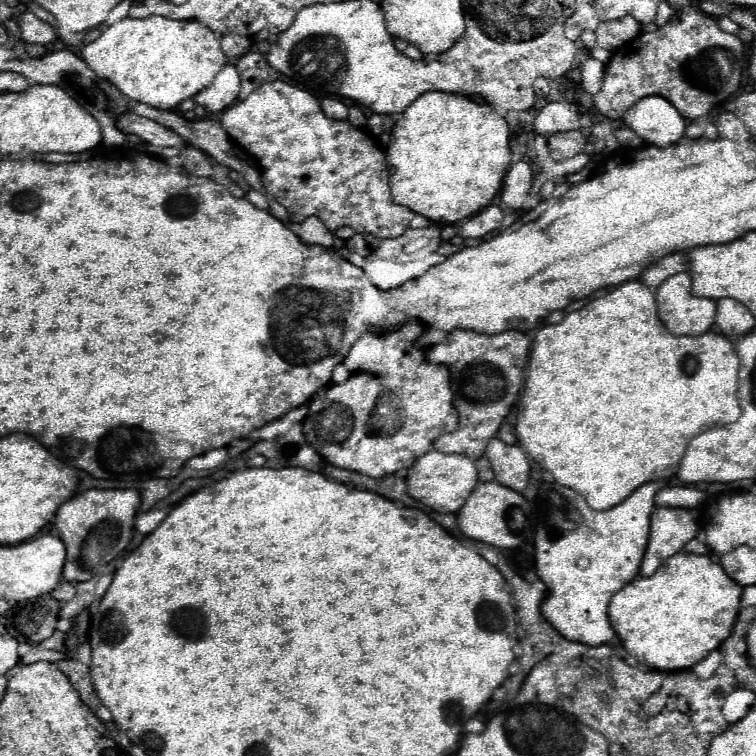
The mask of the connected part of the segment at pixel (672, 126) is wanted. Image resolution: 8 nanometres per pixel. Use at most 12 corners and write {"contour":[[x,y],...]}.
{"contour":[[662,96],[638,100],[628,128],[654,146],[684,136],[686,120]]}

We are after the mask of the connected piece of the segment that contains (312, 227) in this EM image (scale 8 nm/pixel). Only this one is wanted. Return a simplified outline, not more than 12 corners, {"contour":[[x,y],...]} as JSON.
{"contour":[[308,216],[300,224],[300,238],[306,244],[332,246],[334,234],[322,222]]}

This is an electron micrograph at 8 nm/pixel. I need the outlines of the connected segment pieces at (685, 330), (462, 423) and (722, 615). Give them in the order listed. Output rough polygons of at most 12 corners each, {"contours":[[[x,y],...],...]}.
{"contours":[[[678,272],[656,292],[658,312],[674,336],[710,332],[716,300],[690,294]],[[452,330],[448,368],[458,426],[434,450],[484,454],[518,396],[528,338]],[[678,552],[608,618],[648,668],[688,670],[730,636],[740,592]]]}

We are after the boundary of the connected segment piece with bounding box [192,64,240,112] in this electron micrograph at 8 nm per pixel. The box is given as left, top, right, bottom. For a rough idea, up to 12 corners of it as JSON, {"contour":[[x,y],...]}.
{"contour":[[232,64],[192,100],[210,112],[222,112],[240,90],[240,76]]}

